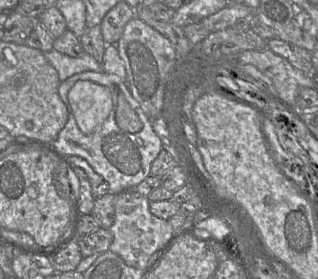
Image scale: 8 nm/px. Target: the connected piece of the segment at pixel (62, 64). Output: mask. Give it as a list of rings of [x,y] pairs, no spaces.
[[[54,49],[43,53],[45,58],[57,70],[60,82],[65,81],[75,74],[86,71],[104,72],[102,64],[86,52],[76,58]]]

